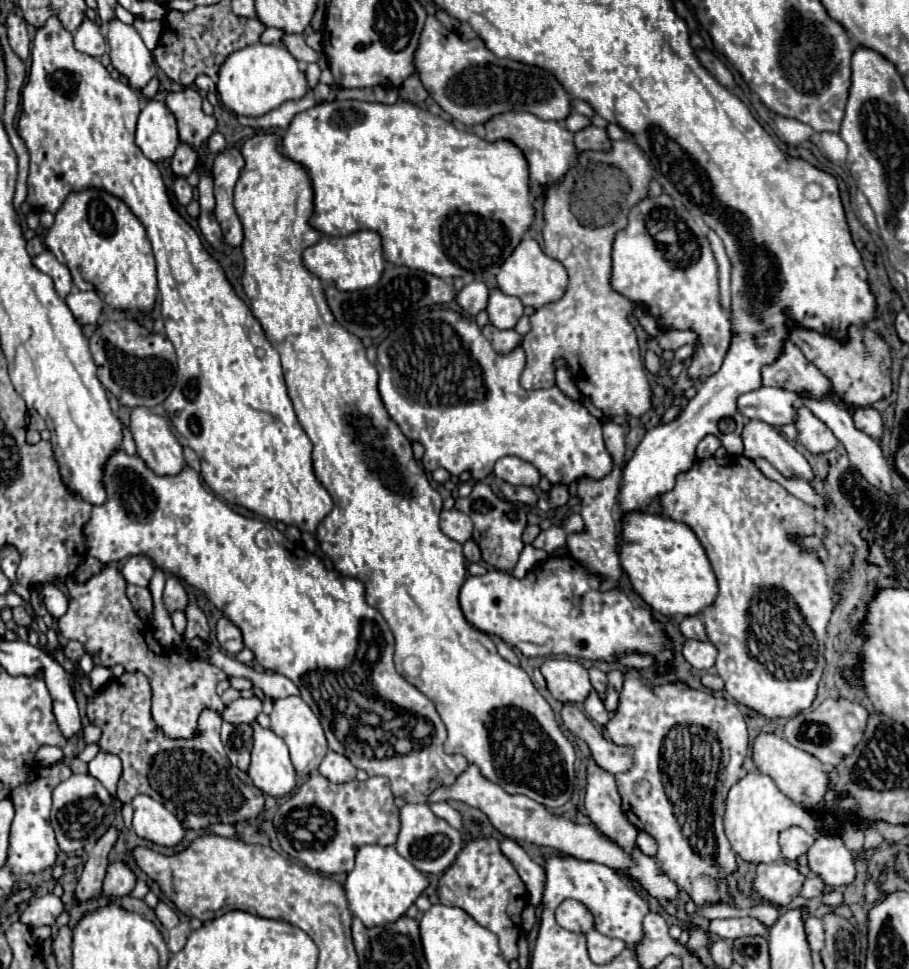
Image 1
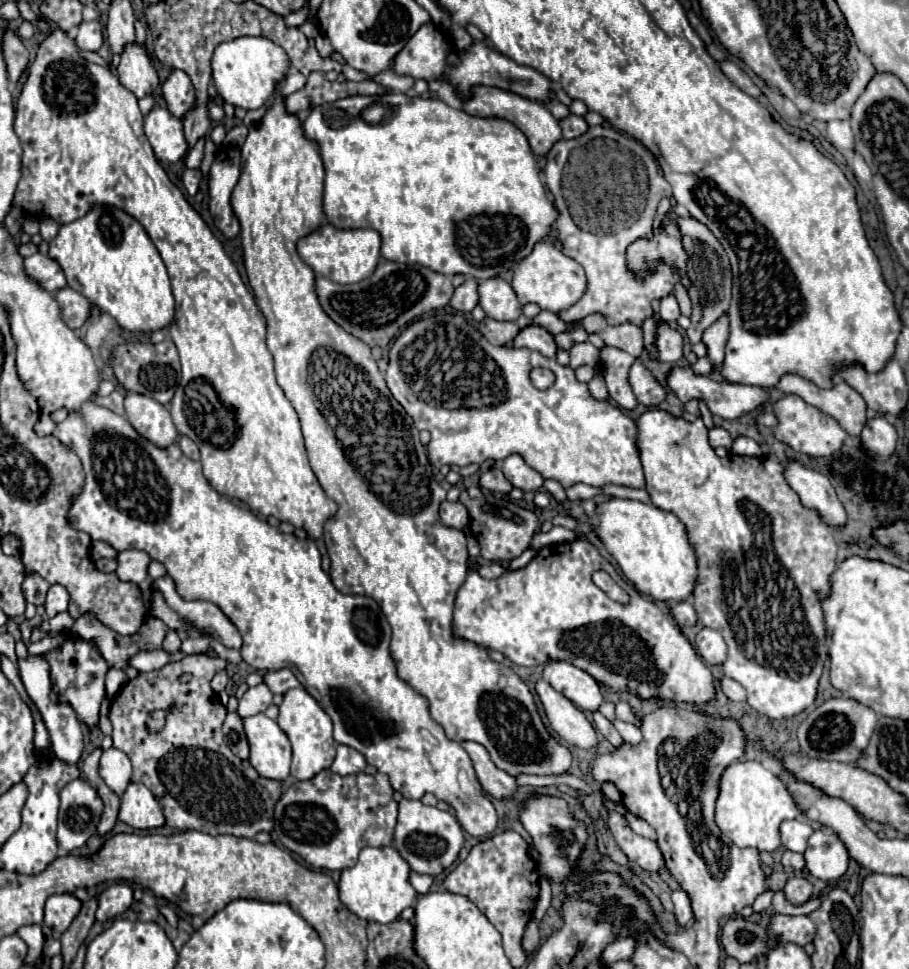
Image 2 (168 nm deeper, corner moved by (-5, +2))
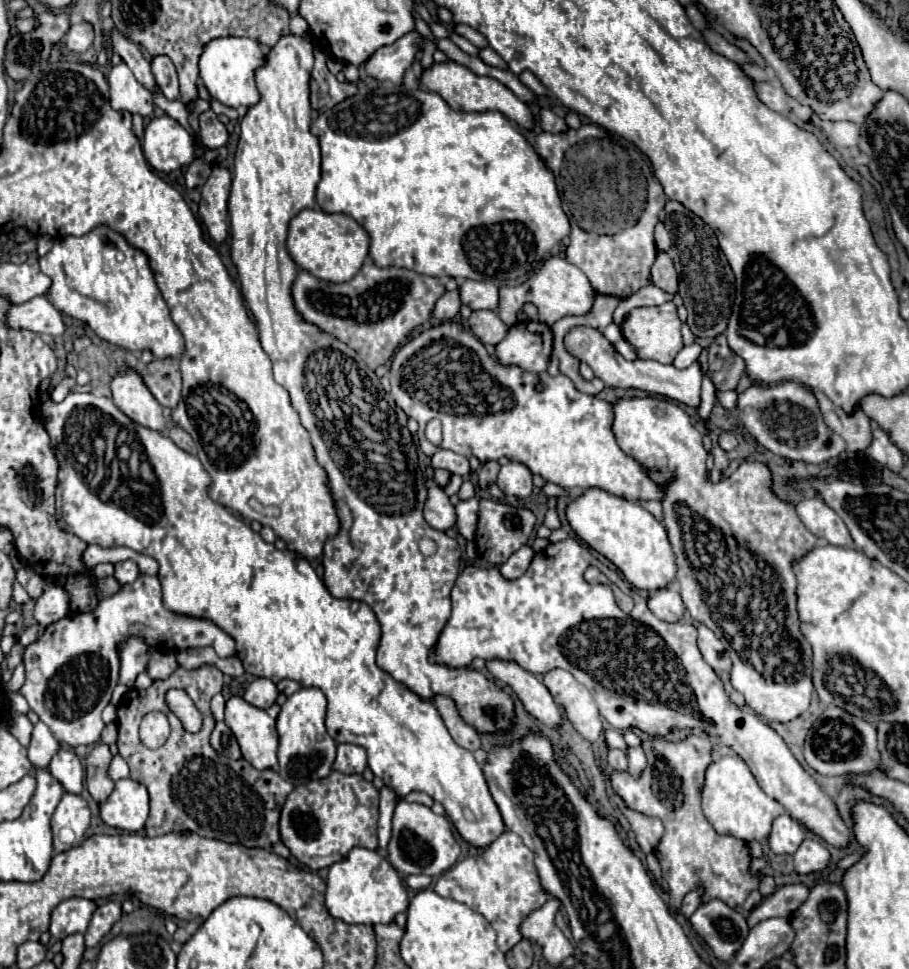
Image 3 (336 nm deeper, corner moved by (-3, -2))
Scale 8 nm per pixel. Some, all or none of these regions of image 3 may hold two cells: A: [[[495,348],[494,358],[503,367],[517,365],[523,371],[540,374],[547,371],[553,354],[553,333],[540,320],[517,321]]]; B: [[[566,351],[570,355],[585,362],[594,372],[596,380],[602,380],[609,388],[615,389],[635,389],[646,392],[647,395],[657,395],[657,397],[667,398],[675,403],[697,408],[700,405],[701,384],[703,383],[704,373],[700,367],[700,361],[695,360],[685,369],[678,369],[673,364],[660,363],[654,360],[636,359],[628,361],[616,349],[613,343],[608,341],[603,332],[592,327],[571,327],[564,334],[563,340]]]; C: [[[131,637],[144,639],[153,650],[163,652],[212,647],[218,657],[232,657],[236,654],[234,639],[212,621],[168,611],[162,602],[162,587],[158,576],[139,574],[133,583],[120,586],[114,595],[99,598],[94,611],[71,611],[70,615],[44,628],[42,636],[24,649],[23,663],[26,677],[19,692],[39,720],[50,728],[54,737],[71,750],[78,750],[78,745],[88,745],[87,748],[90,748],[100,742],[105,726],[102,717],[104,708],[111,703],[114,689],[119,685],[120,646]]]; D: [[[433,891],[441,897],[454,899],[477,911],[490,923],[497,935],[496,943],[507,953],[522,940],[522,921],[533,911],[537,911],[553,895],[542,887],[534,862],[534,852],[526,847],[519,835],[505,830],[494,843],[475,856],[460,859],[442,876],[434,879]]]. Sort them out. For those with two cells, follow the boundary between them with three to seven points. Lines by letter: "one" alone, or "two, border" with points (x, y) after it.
A: one
B: one
C: one
D: one

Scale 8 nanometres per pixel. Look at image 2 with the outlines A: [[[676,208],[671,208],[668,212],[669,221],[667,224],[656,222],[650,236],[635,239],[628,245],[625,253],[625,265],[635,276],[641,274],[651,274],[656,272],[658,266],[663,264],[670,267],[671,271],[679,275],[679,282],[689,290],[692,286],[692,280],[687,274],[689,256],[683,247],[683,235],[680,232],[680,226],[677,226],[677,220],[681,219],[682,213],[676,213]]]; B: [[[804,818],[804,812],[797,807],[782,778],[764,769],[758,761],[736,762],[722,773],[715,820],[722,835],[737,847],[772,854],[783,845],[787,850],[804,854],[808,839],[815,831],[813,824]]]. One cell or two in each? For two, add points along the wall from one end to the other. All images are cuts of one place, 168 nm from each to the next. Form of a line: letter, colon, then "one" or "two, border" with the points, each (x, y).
A: one
B: two, border (803, 819), (801, 817), (787, 819), (779, 825), (778, 830), (781, 844)

